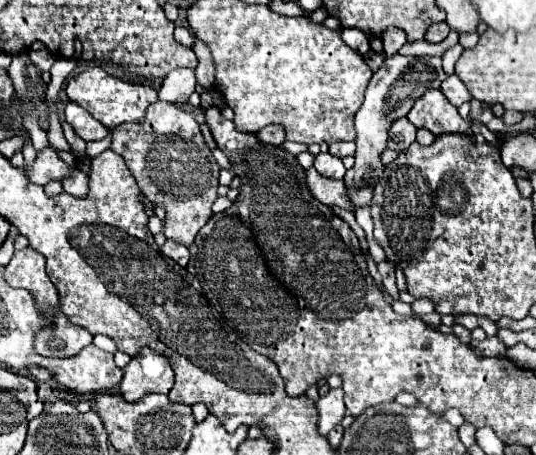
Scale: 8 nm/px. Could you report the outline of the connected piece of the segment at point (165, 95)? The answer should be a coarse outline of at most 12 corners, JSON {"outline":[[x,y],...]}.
{"outline":[[194,69],[170,71],[158,97],[182,105],[196,87]]}

